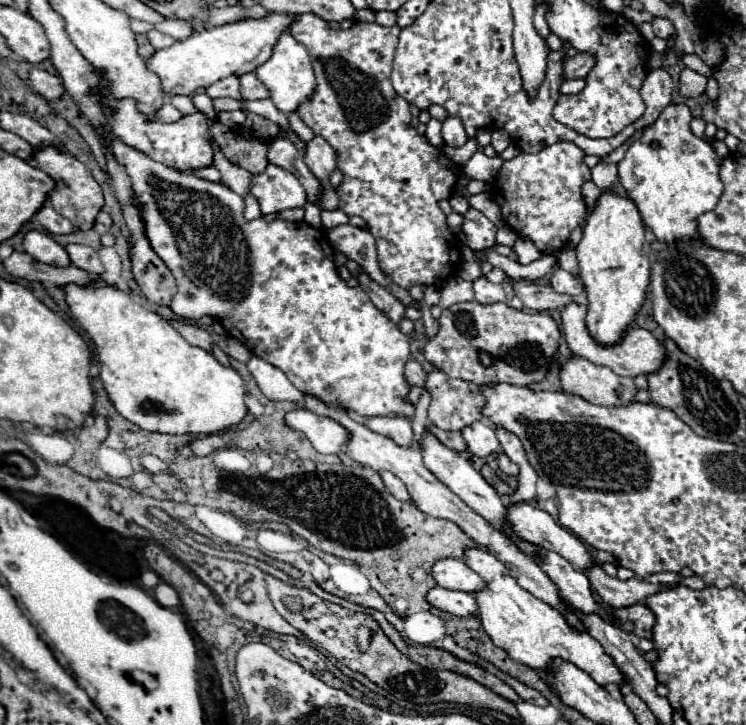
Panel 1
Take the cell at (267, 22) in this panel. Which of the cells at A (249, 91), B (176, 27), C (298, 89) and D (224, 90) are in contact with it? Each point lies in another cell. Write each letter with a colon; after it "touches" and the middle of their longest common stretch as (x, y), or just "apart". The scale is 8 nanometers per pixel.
A: touches (246, 72)
B: touches (189, 37)
C: touches (271, 51)
D: touches (223, 78)

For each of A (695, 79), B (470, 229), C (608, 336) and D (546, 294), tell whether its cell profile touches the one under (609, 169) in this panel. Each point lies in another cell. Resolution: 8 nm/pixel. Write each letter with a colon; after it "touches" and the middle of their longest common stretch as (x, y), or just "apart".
A: apart
B: apart
C: touches (610, 190)
D: apart

